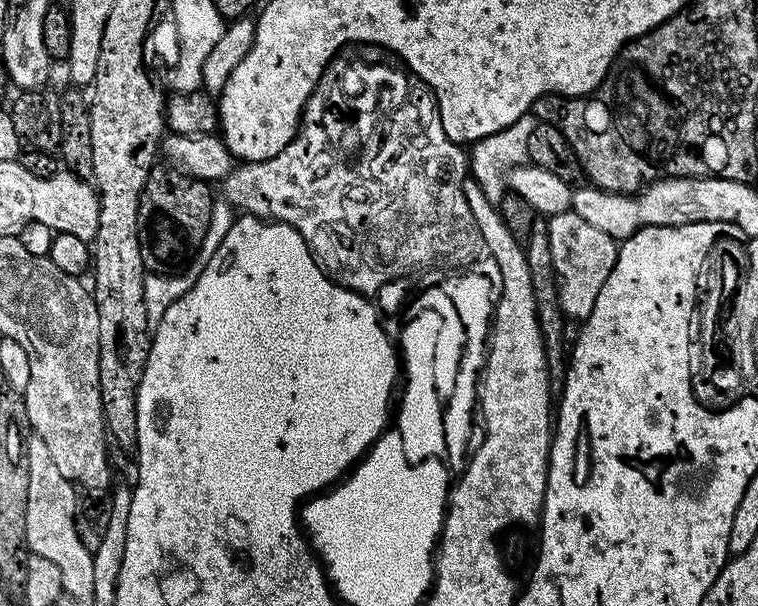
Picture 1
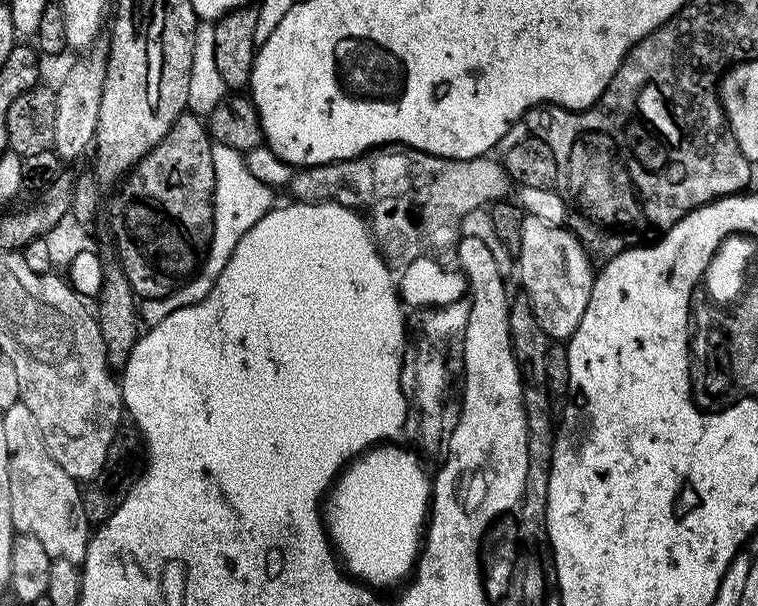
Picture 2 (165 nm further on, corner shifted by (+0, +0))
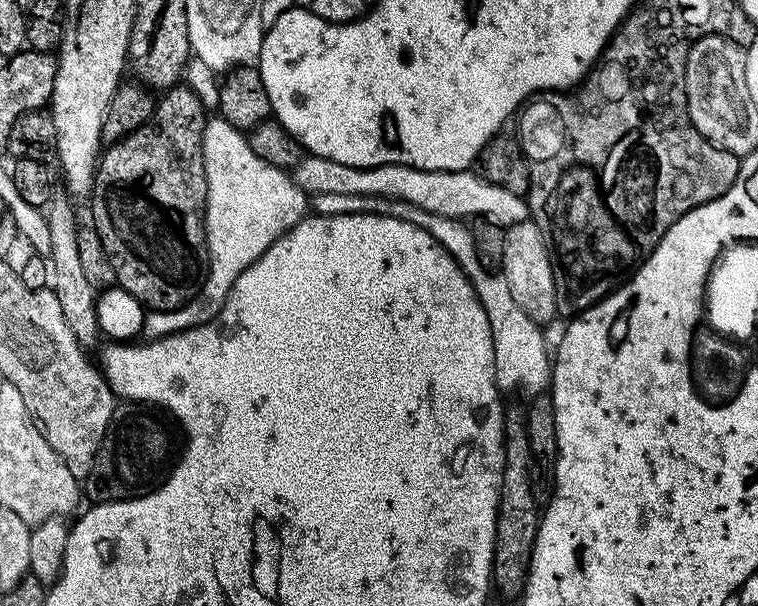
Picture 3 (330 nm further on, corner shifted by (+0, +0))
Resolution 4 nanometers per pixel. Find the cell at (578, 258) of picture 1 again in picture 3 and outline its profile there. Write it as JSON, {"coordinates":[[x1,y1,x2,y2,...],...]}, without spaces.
{"coordinates":[[527,219,520,224,511,225,505,231,504,237,506,238,506,254,502,275,504,281,510,286,510,294,514,294,514,302,518,302,518,306,522,306,526,314,530,314,535,324,547,326,552,319,557,319,558,313,552,256,548,245,544,242,544,235,531,219]]}

